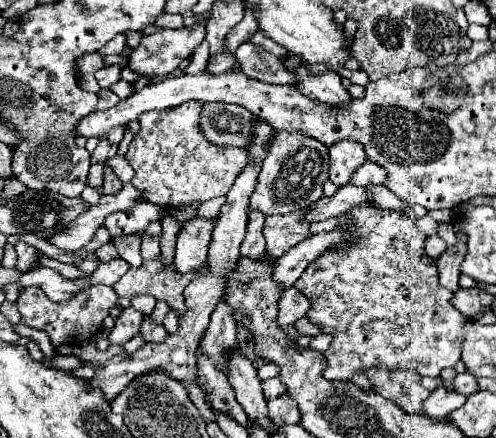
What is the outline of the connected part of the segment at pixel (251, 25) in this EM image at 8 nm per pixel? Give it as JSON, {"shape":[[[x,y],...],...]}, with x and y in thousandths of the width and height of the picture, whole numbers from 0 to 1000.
{"shape":[[[494,18],[494,41],[462,73],[462,82],[458,82],[458,91],[454,91],[458,114],[462,114],[462,119],[474,119],[478,105],[482,105],[486,96],[498,96],[518,68],[522,68],[522,59],[518,59],[514,23]]]}

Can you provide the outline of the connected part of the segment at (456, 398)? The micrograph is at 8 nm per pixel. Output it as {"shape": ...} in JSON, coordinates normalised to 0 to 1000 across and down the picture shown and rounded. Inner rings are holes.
{"shape":[[[885,881],[885,886],[873,890],[869,904],[861,909],[853,941],[857,941],[865,954],[893,959],[893,954],[905,950],[905,941],[921,936],[933,918],[938,918],[938,904],[933,904],[933,900],[921,900],[921,895],[909,895],[909,890]]]}

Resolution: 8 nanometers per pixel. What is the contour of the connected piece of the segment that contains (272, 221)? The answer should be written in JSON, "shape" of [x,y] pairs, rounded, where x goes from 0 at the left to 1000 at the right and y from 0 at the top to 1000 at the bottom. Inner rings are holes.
{"shape":[[[623,475],[615,479],[595,479],[591,489],[563,489],[563,493],[542,493],[534,502],[534,548],[538,548],[538,571],[550,589],[567,589],[567,580],[575,580],[575,571],[591,566],[595,557],[603,557],[607,548],[615,548],[627,530],[619,507],[607,507],[607,498],[615,493],[615,484],[623,484]]]}

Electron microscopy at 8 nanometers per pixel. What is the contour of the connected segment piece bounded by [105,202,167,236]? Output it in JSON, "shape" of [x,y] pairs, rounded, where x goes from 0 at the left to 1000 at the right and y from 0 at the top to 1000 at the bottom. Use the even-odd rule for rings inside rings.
{"shape":[[[284,461],[284,470],[272,470],[256,484],[232,484],[220,489],[212,502],[212,516],[220,521],[224,539],[248,539],[248,534],[268,534],[268,530],[288,530],[296,511],[325,502],[337,479],[325,479],[321,470],[308,470],[308,461]]]}

